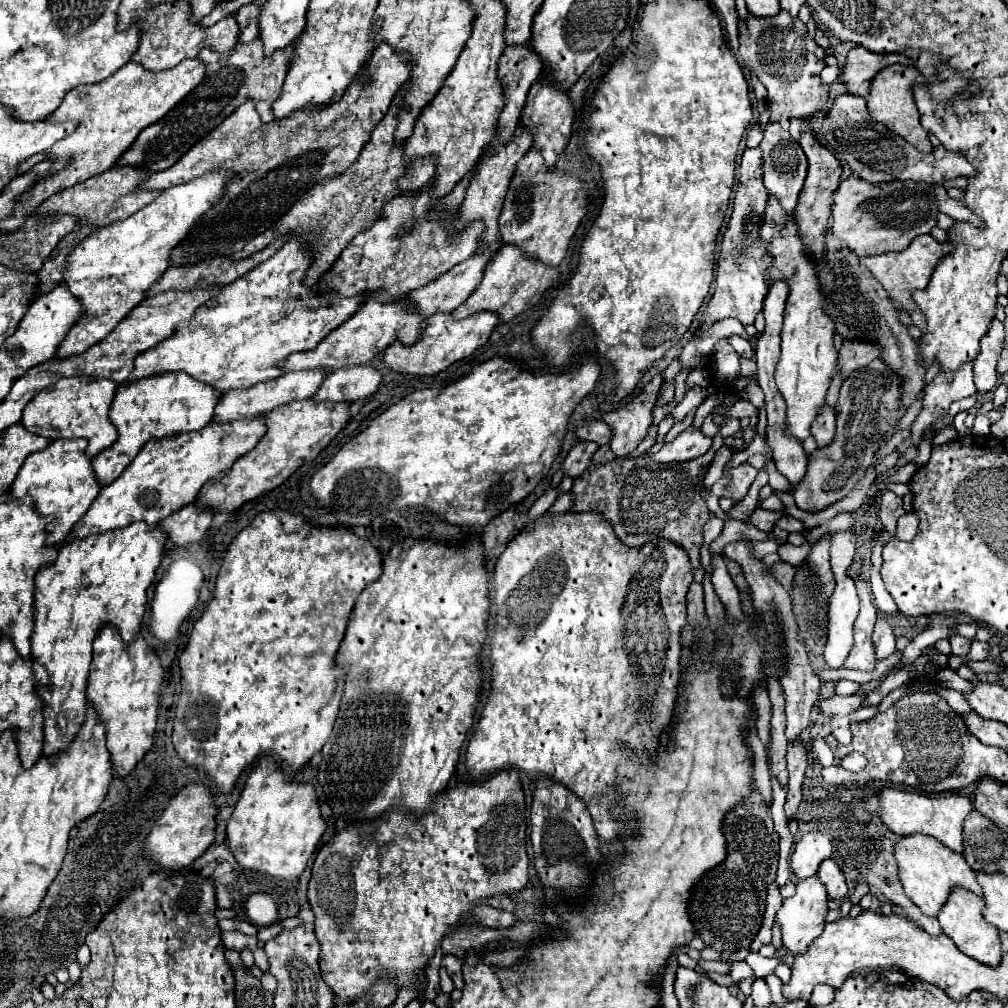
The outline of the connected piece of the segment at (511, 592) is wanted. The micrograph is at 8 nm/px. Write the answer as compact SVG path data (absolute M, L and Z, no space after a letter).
M544 514L540 520L526 526L516 538L512 538L494 568L494 602L498 604L498 614L490 634L490 692L466 746L468 774L478 780L506 768L518 768L530 780L552 778L586 804L588 812L592 814L596 834L602 840L612 842L622 832L626 832L626 826L612 816L616 808L626 808L624 796L616 790L616 766L628 754L634 754L642 764L648 764L648 758L658 752L666 738L664 734L670 728L672 708L680 684L680 630L686 624L686 592L692 576L694 574L690 570L688 556L684 556L680 546L672 542L650 542L648 546L642 546L642 550L628 550L628 546L620 546L620 542L616 542L616 536L612 530L608 530L608 522L604 522L604 518L596 518L596 514Z

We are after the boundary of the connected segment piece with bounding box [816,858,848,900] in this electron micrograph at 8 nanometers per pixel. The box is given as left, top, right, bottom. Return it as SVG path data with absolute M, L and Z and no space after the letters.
M828 858L820 864L820 870L818 870L816 876L826 884L830 898L834 898L834 900L846 898L846 894L848 894L846 878L844 878L840 866L836 866L836 862L832 858Z

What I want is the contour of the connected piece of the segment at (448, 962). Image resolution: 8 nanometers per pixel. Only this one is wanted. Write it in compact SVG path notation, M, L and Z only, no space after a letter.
M444 956L442 958L442 966L446 968L448 976L454 980L454 986L456 988L462 988L464 986L464 980L462 980L462 962L460 958L454 958L454 956Z

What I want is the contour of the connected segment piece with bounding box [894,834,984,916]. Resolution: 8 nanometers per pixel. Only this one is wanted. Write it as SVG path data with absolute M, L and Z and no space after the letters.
M924 834L904 836L894 846L894 854L900 866L900 882L904 886L904 892L926 916L936 916L944 908L956 886L974 892L978 898L984 898L982 888L976 882L976 872L968 866L966 858L962 854L948 850L944 844L936 842L934 838L928 838Z

